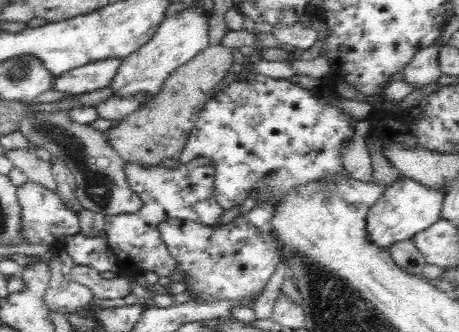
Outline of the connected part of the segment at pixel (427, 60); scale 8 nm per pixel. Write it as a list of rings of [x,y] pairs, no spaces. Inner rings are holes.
[[[429,45],[421,49],[401,70],[403,78],[401,80],[412,86],[412,90],[417,90],[438,80],[442,75],[437,62],[437,52],[439,45]]]

